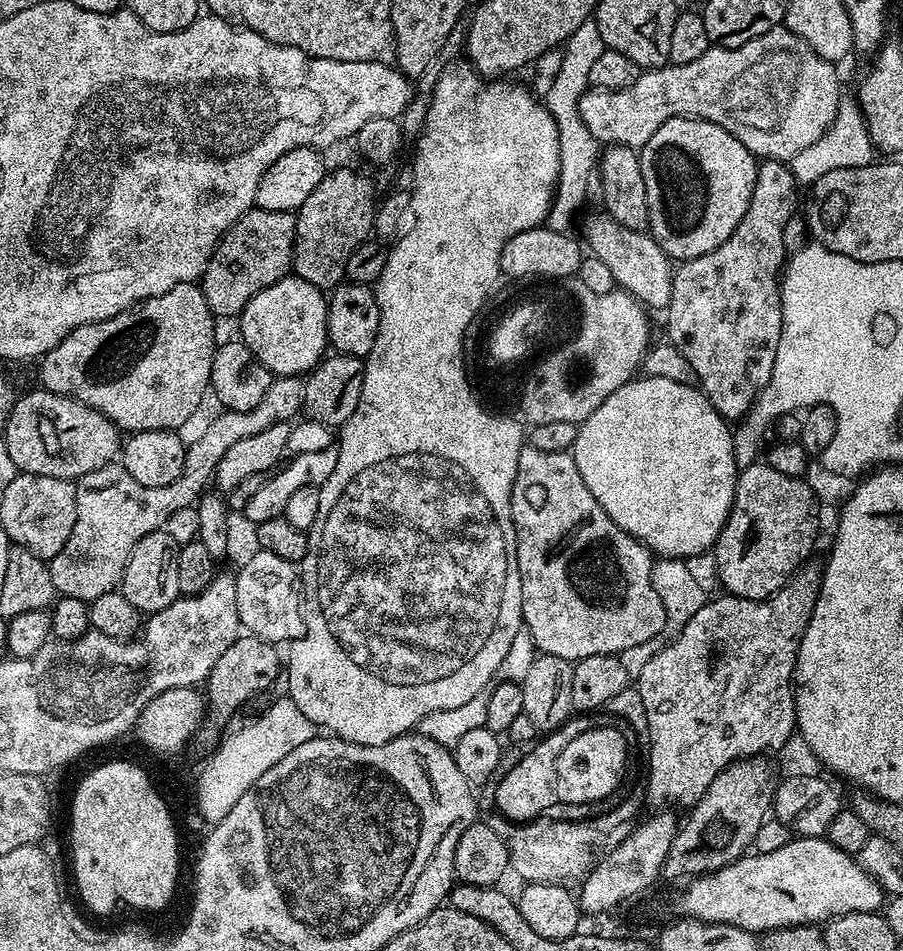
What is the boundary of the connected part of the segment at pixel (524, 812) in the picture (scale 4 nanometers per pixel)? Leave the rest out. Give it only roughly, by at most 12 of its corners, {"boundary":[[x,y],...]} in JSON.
{"boundary":[[573,715],[537,739],[497,783],[495,811],[513,822],[557,801],[556,763],[593,717]]}

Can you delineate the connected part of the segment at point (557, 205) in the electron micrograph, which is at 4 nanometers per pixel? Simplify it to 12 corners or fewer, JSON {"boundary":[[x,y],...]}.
{"boundary":[[595,19],[566,39],[544,105],[559,126],[560,180],[546,226],[571,231],[600,144],[580,99],[604,52]]}

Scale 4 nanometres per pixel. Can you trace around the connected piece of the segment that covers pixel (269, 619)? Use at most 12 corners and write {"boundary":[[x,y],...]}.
{"boundary":[[256,550],[236,577],[245,633],[306,631],[297,565]]}

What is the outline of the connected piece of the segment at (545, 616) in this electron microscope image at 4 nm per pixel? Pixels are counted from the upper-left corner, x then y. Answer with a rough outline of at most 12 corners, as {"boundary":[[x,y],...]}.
{"boundary":[[521,447],[522,624],[575,662],[653,641],[653,553],[571,451]]}

